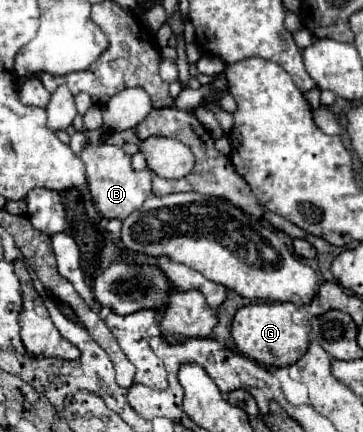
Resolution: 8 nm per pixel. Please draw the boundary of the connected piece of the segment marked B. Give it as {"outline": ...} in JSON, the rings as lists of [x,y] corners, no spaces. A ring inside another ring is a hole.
{"outline":[[[88,144],[82,150],[82,160],[86,164],[88,180],[90,180],[90,192],[92,200],[96,204],[96,210],[106,218],[120,218],[124,220],[130,216],[134,210],[138,210],[144,200],[152,194],[152,172],[150,170],[132,170],[130,164],[122,164],[122,158],[130,158],[122,152],[120,146],[110,146],[110,144]]]}

